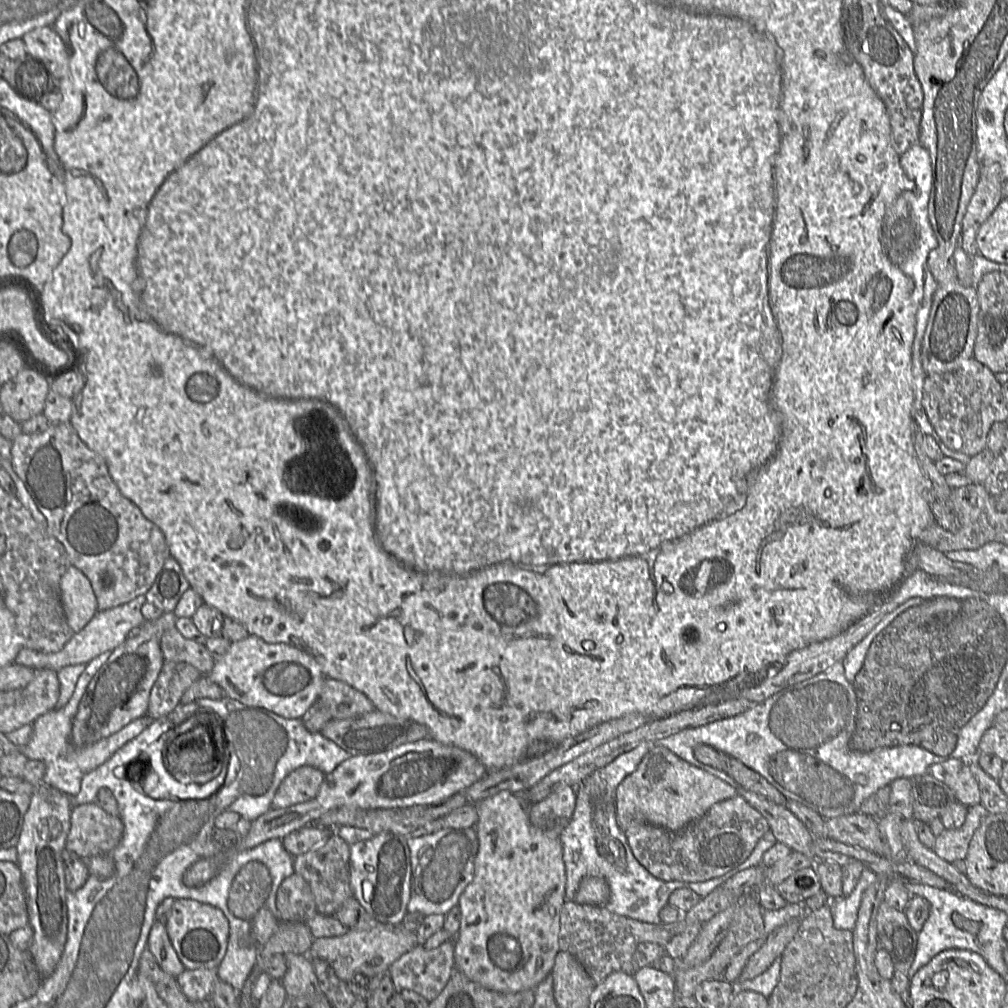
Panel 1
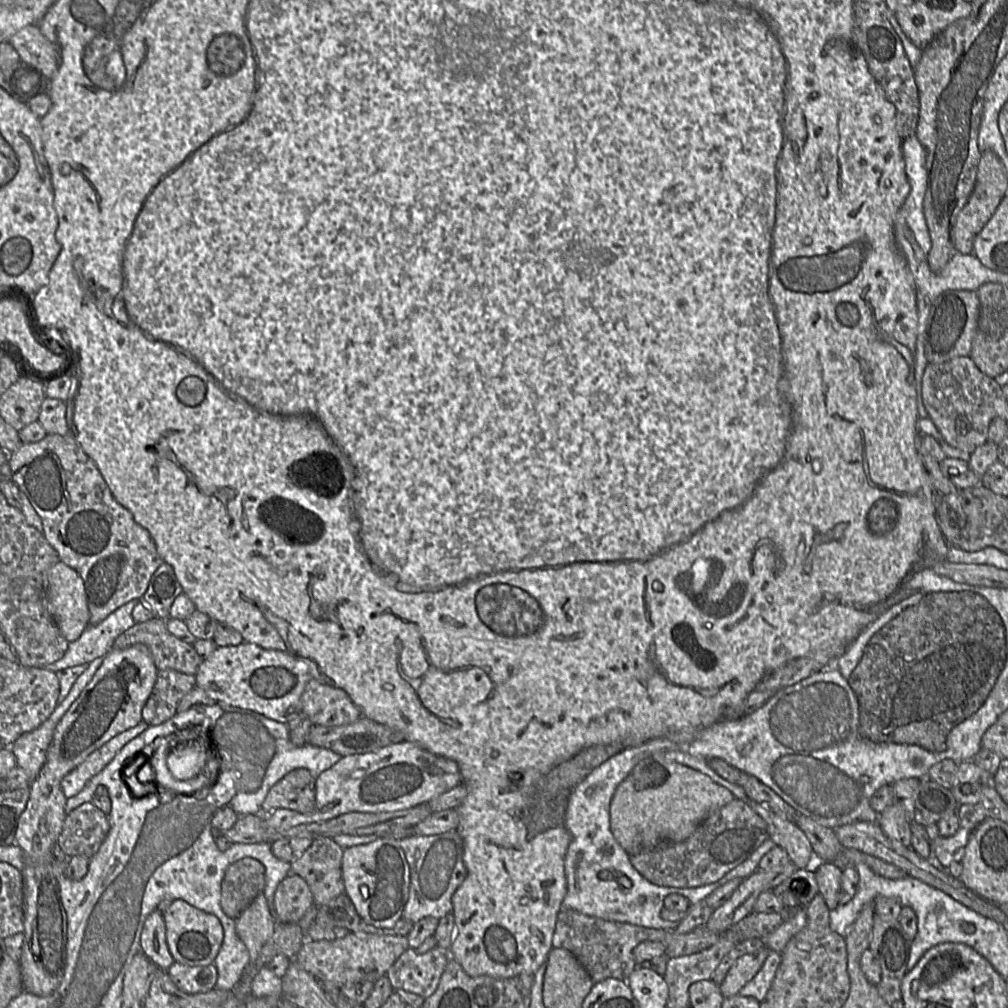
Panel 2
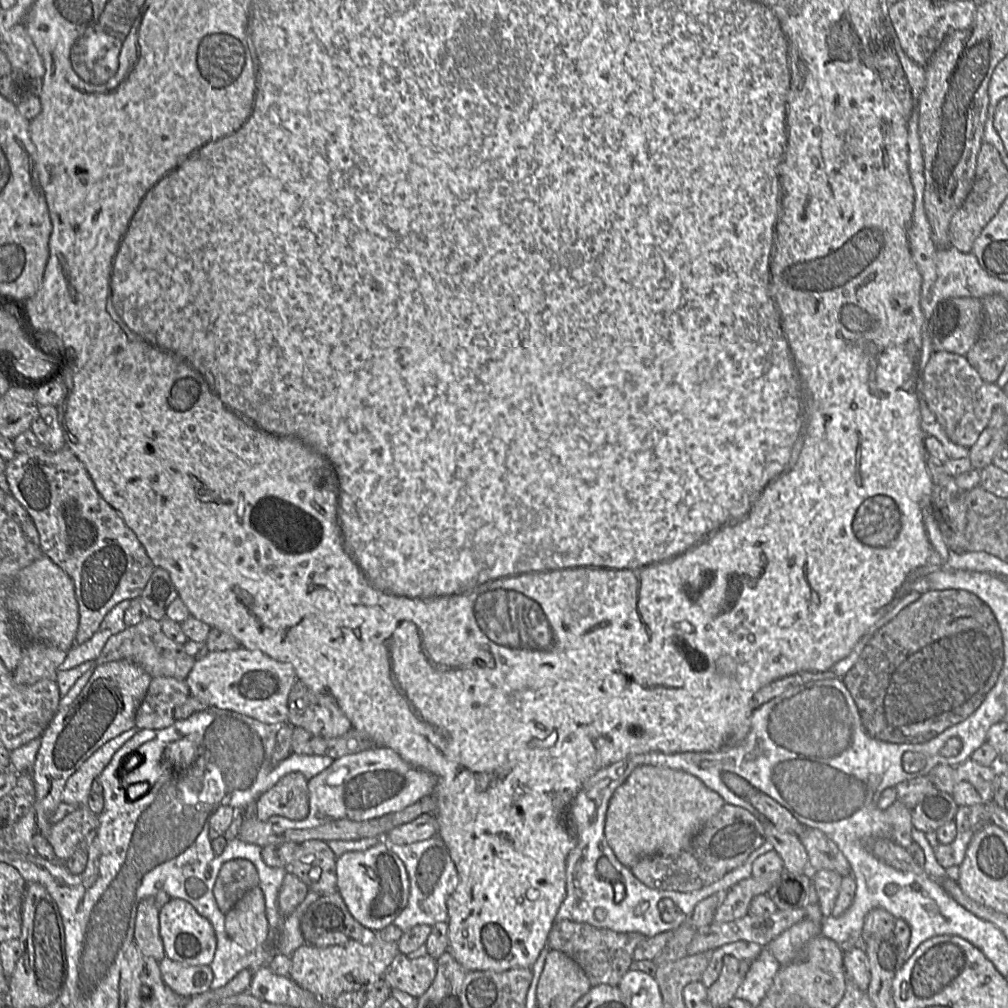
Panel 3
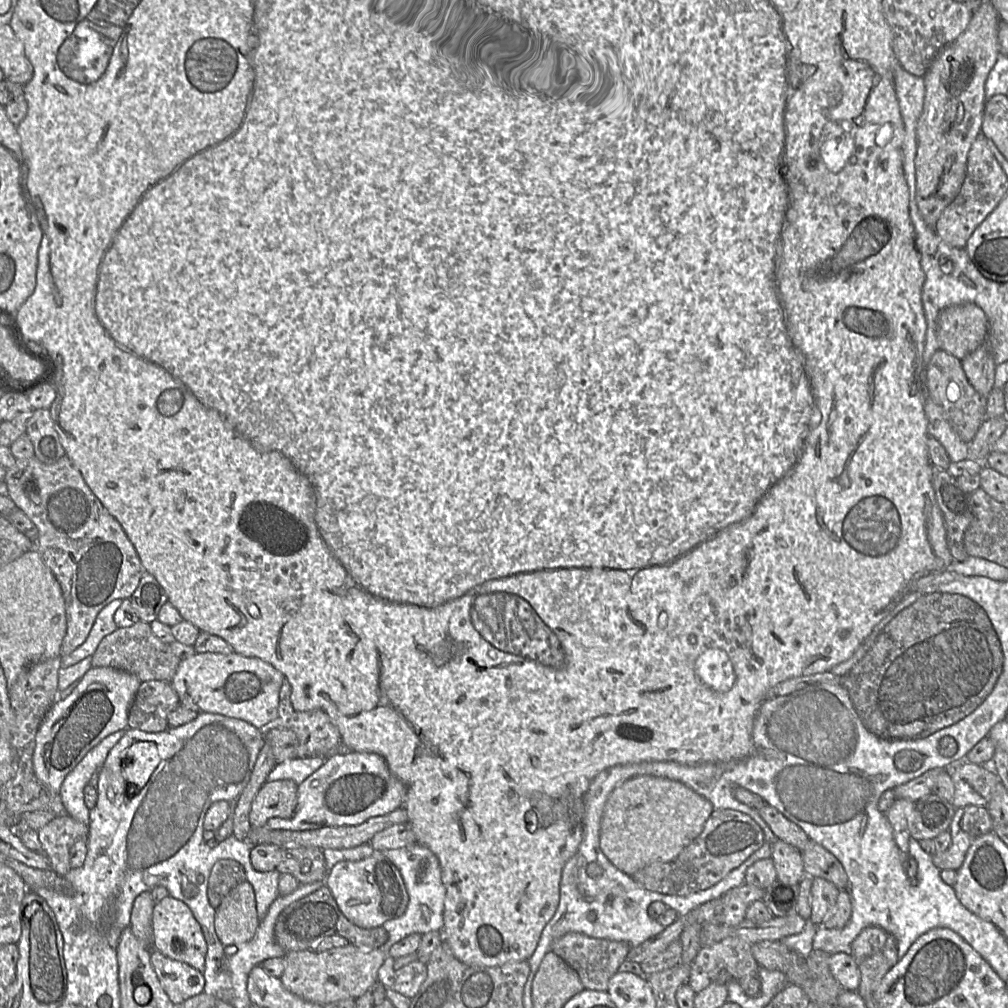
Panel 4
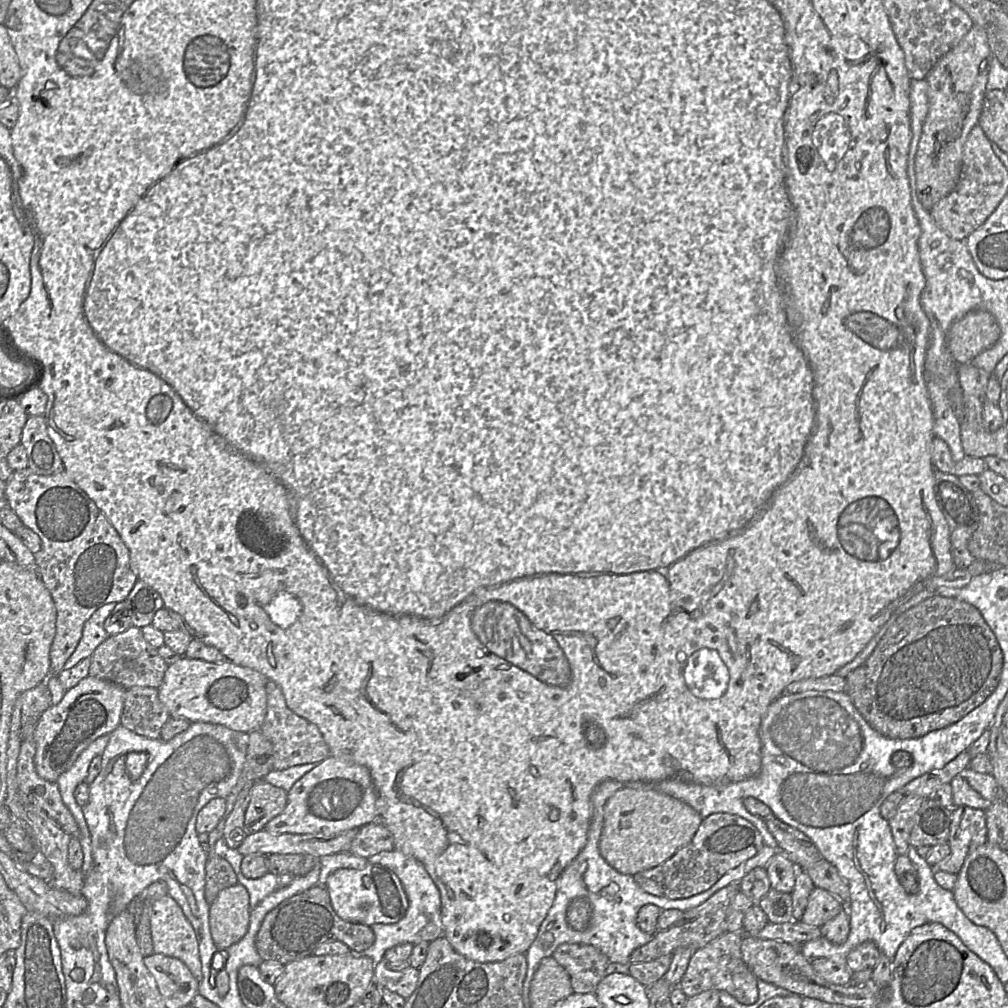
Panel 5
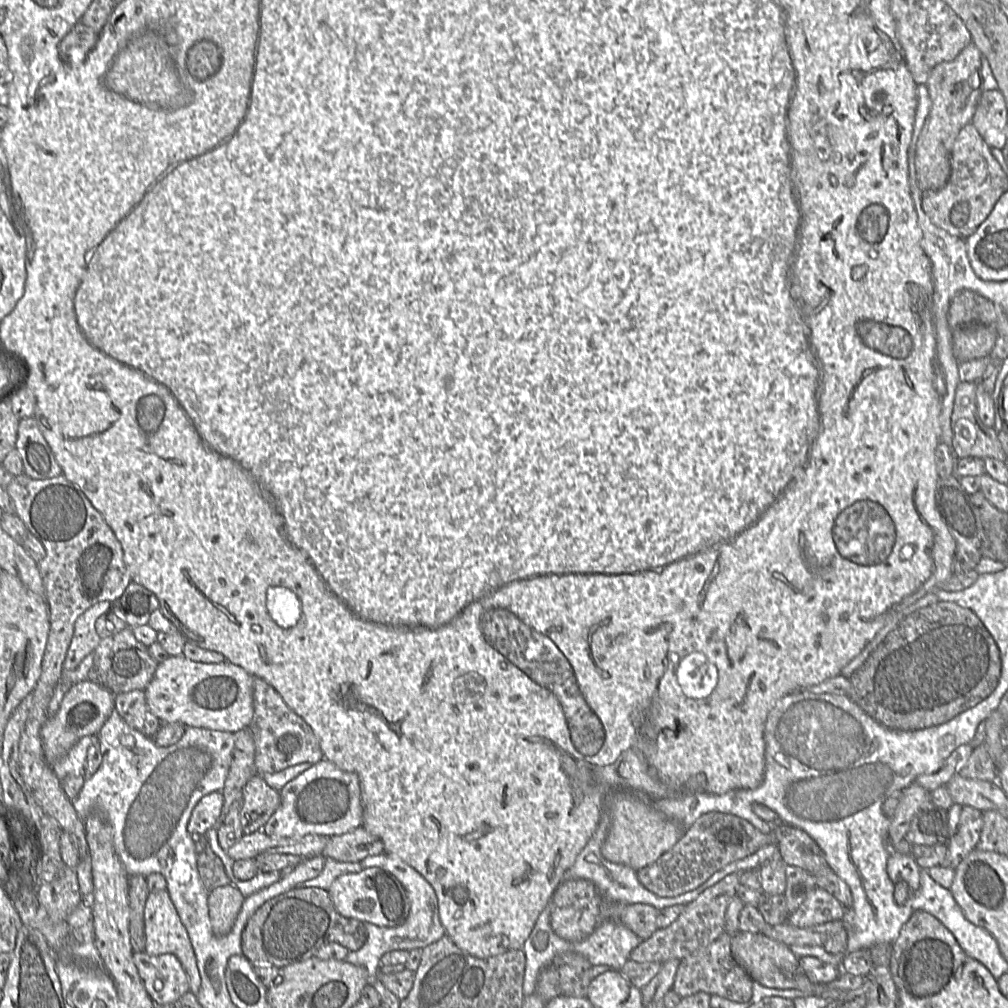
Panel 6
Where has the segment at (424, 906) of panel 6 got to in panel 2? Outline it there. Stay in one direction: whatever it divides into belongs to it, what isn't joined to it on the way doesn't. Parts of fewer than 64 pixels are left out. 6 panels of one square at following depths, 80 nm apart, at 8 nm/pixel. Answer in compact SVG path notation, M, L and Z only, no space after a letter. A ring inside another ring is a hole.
M456 830L430 836L417 836L400 840L410 868L409 899L402 917L413 923L424 917L442 918L452 912L452 896L467 876L463 861L464 842Z

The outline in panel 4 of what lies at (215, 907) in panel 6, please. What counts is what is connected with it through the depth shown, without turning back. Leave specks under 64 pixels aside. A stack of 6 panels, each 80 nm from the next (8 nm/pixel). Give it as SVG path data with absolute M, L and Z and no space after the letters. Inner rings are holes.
M248 881L234 887L215 909L215 932L225 947L251 940L260 922L254 889Z

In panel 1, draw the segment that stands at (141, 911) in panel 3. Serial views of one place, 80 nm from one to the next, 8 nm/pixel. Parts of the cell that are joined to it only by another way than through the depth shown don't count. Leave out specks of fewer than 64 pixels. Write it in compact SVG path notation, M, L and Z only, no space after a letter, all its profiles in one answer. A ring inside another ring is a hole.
M154 922L149 932L147 947L161 969L174 978L186 969L170 941L166 924Z

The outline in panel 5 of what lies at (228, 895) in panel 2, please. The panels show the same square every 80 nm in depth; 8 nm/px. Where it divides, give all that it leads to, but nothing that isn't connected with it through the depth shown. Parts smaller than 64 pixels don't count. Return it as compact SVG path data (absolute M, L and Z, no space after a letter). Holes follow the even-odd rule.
M209 844L205 866L205 898L209 904L222 889L238 883L237 875L230 863L213 853L212 849L213 847Z

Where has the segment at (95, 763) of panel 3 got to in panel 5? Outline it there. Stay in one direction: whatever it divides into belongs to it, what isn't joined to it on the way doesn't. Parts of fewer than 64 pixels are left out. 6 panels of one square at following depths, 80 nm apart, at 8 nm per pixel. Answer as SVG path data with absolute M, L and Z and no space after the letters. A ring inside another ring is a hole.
M105 734L94 740L81 752L70 768L63 772L56 781L62 801L73 815L79 828L78 839L83 852L83 864L80 868L83 883L93 862L91 836L83 815L82 807L80 807L75 800L74 790L77 785L84 782L92 759L102 755L108 744L109 737L109 734Z

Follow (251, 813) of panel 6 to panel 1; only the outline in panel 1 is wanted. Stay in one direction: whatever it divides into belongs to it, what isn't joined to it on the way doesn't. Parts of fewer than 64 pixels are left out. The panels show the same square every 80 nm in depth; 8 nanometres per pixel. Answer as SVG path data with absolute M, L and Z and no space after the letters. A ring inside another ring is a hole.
M301 766L289 773L280 783L271 809L287 808L313 799L320 789L325 774L311 766Z

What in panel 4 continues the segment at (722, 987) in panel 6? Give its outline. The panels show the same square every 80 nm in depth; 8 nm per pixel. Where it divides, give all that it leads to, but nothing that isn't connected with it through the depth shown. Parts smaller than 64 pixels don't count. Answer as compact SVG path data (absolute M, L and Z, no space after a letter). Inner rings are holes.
M728 937L712 945L701 946L691 963L691 972L687 984L697 993L714 982L722 970L726 970L732 979L739 983L746 995L756 996L760 991L759 965L753 957L751 945L751 943L738 937Z

